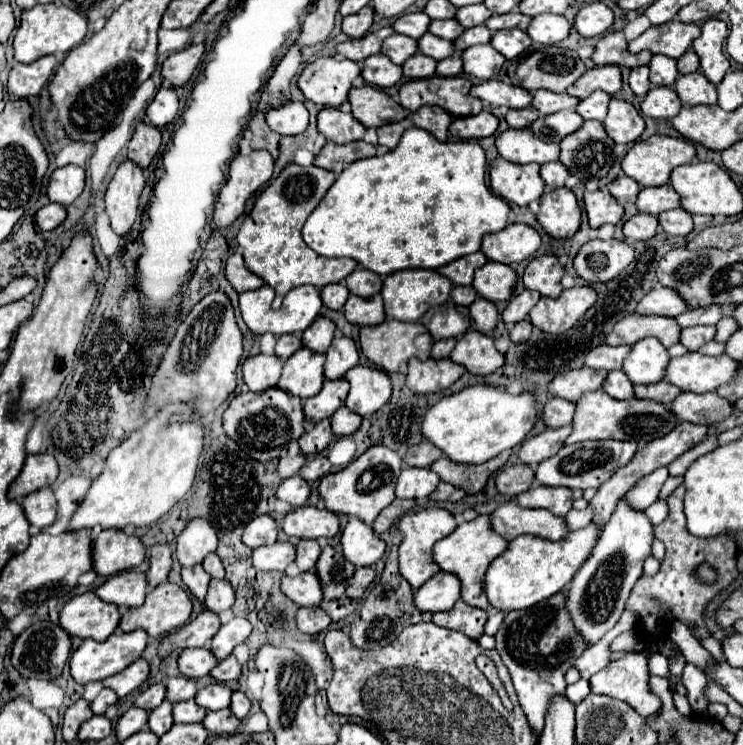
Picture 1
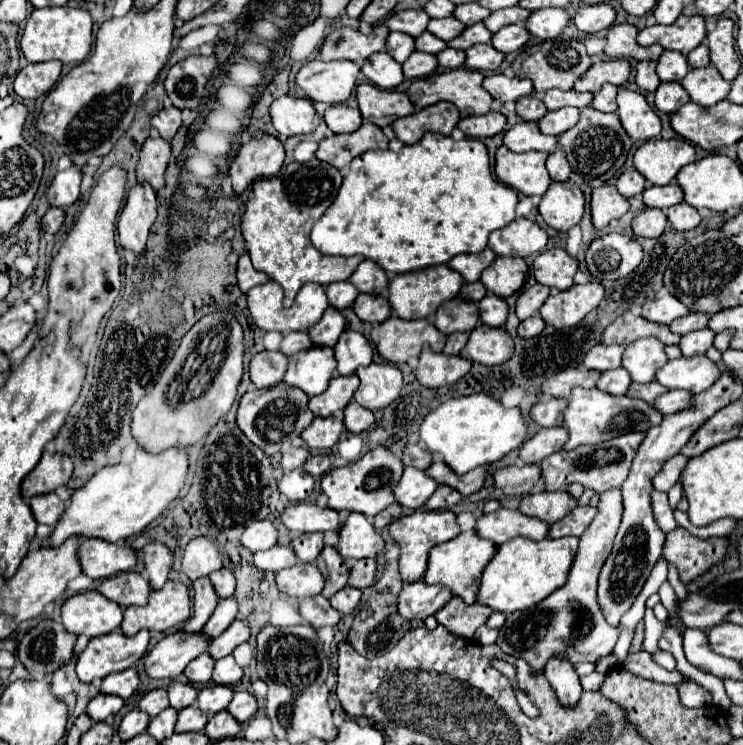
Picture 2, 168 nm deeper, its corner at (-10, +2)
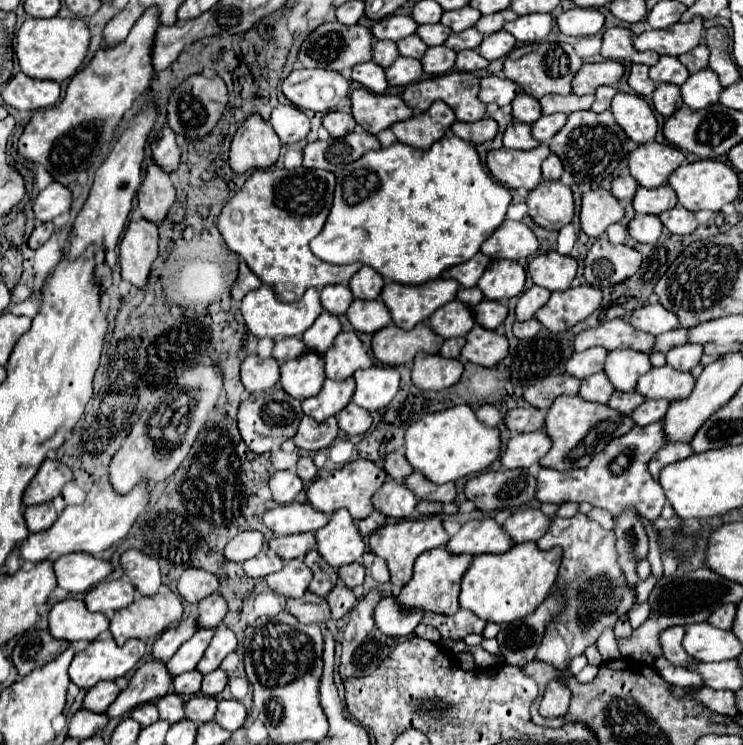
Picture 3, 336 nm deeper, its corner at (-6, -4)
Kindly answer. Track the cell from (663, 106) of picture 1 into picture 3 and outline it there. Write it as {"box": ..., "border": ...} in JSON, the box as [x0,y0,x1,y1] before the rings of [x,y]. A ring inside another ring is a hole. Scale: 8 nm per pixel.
{"box":[652,83,684,117],"border":[[[672,83],[658,85],[654,91],[654,97],[652,97],[652,103],[654,103],[654,109],[662,117],[670,117],[674,111],[678,111],[684,105],[682,95],[680,95],[680,87],[674,87]]]}

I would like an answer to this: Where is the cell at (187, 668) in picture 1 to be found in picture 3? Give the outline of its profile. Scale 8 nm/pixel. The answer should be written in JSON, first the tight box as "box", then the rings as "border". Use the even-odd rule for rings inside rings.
{"box":[174,669,202,695],"border":[[[194,669],[188,673],[182,673],[178,677],[174,677],[174,693],[176,695],[196,695],[200,691],[200,683],[202,683],[202,675]]]}

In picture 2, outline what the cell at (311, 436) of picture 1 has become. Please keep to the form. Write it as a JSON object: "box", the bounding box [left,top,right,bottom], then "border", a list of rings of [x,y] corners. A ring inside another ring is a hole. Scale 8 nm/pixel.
{"box":[302,413,342,451],"border":[[[336,413],[332,417],[316,417],[310,427],[306,427],[306,433],[302,433],[302,439],[316,451],[328,451],[342,435],[342,415]]]}

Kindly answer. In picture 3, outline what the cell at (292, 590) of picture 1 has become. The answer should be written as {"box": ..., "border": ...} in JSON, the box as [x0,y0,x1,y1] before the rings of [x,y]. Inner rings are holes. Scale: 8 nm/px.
{"box":[266,559,312,597],"border":[[[290,559],[282,567],[282,571],[268,575],[266,583],[270,585],[272,591],[284,597],[298,597],[304,595],[310,579],[312,579],[312,571],[306,567],[306,563],[302,559]]]}

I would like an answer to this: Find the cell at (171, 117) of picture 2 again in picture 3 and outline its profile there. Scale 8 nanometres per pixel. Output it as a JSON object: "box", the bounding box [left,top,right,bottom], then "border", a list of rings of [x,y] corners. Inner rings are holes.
{"box":[152,127,180,173],"border":[[[164,127],[162,129],[162,135],[160,139],[152,141],[152,157],[154,157],[154,163],[160,165],[166,173],[174,173],[180,165],[180,149],[176,145],[176,137],[174,137],[174,131],[170,127]]]}

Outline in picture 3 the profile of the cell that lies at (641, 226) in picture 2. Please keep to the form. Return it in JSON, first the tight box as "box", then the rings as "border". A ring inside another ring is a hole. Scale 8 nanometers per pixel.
{"box":[628,215,662,243],"border":[[[636,215],[628,225],[628,235],[638,243],[654,243],[662,233],[662,223],[656,215]]]}

